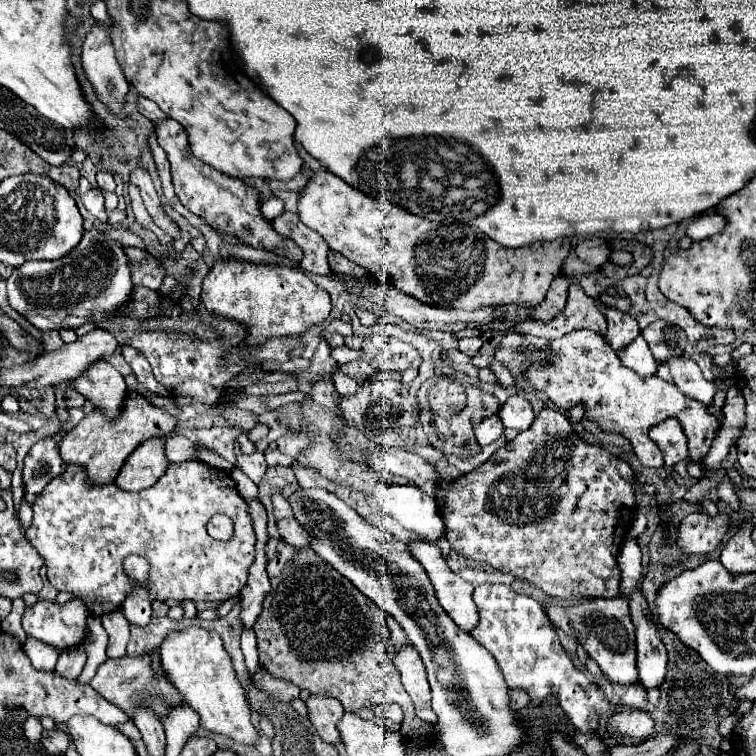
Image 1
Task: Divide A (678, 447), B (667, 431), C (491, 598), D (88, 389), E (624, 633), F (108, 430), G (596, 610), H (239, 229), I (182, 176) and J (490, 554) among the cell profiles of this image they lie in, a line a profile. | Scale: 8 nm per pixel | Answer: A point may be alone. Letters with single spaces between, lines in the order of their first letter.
A B
C
D
E G
F
H I
J

